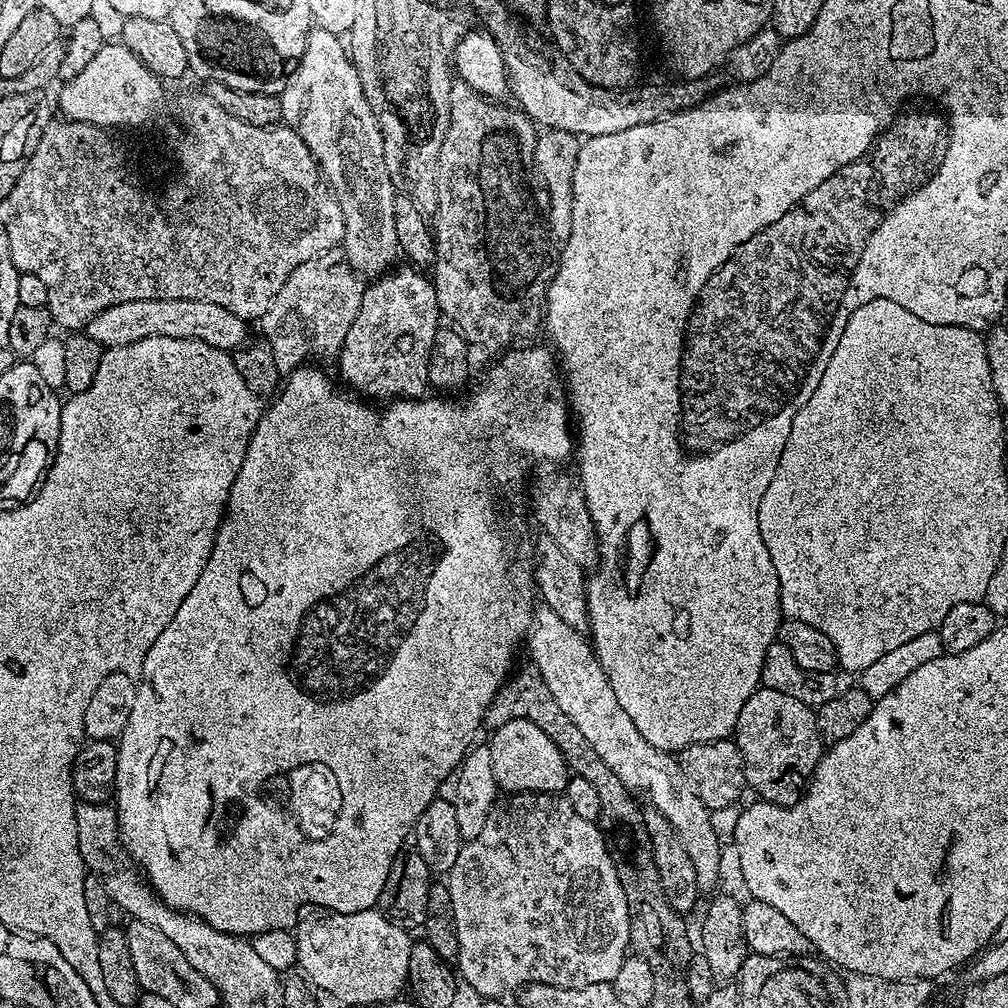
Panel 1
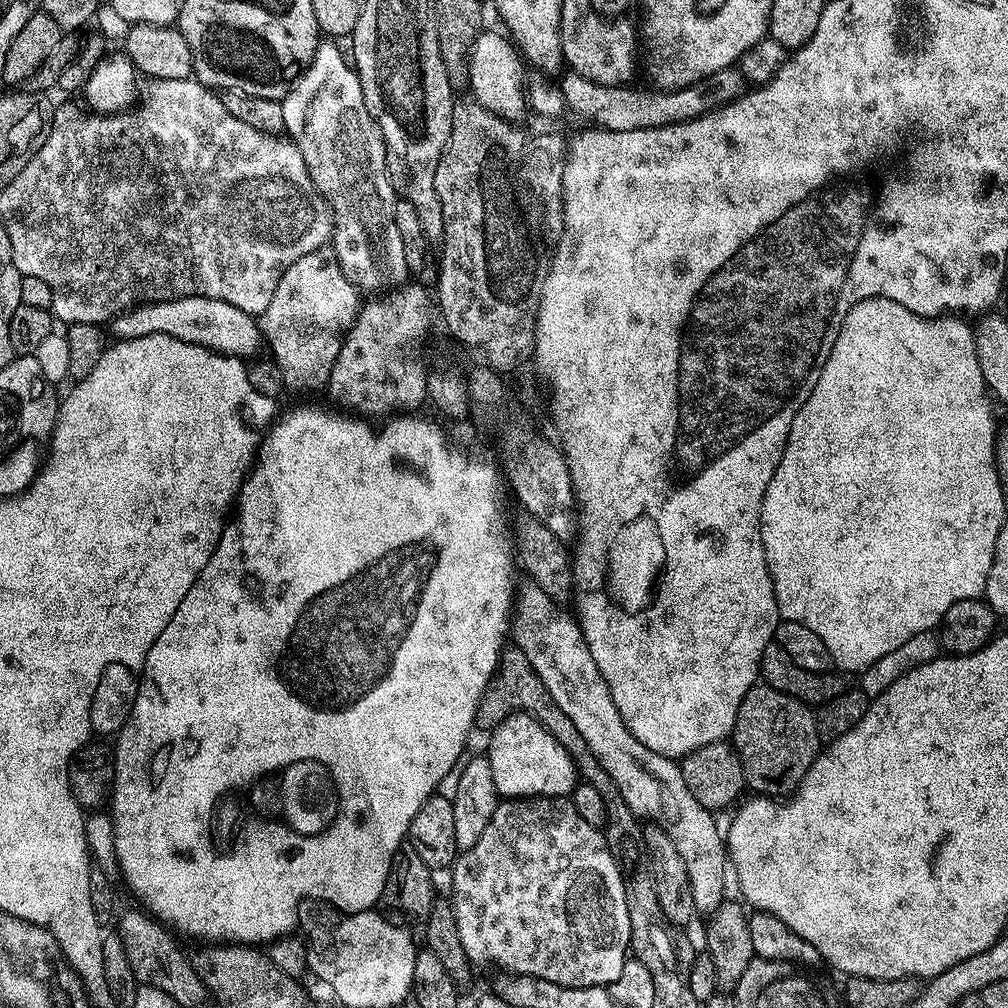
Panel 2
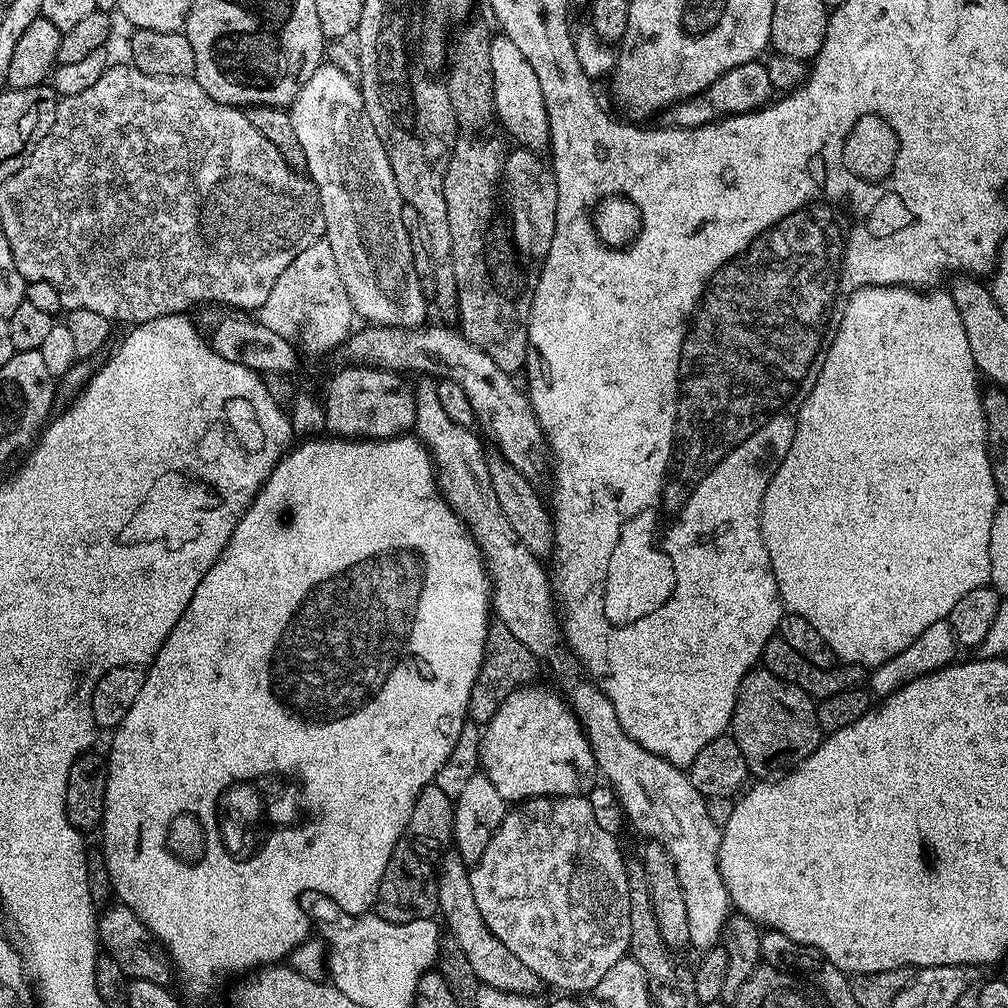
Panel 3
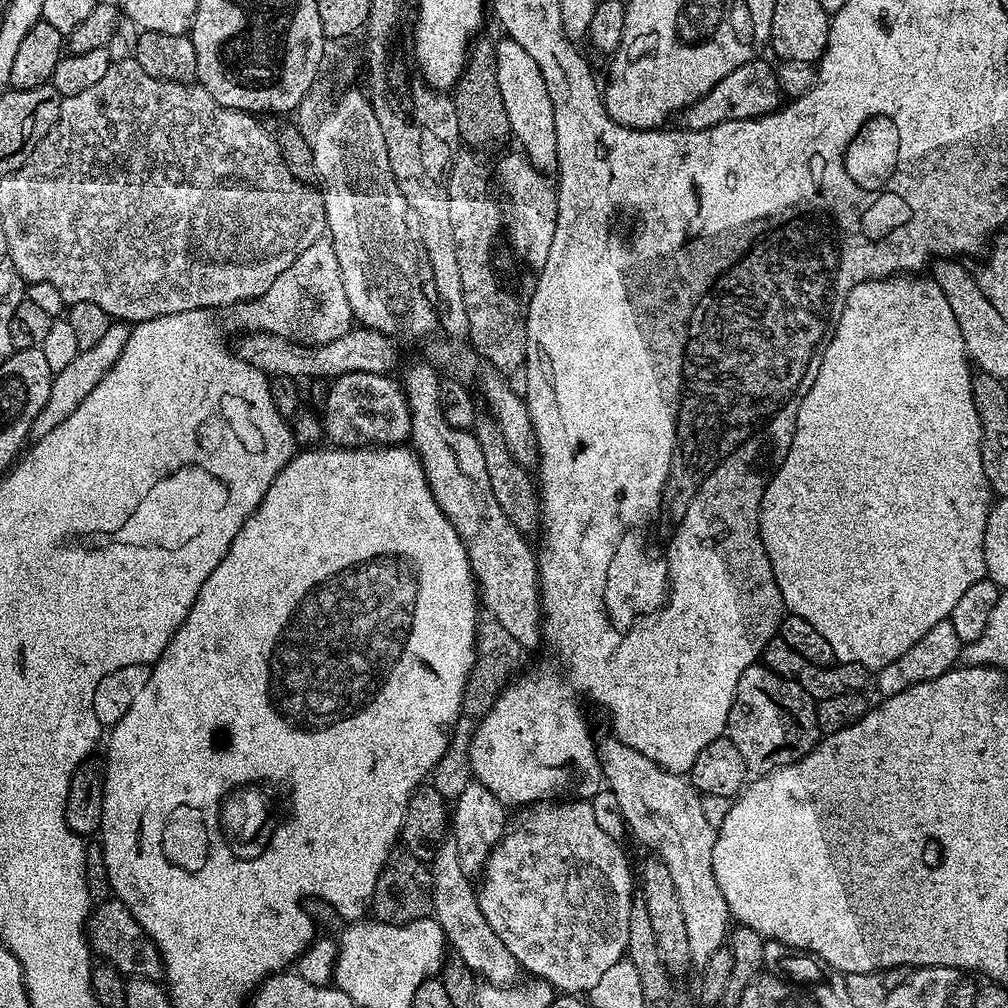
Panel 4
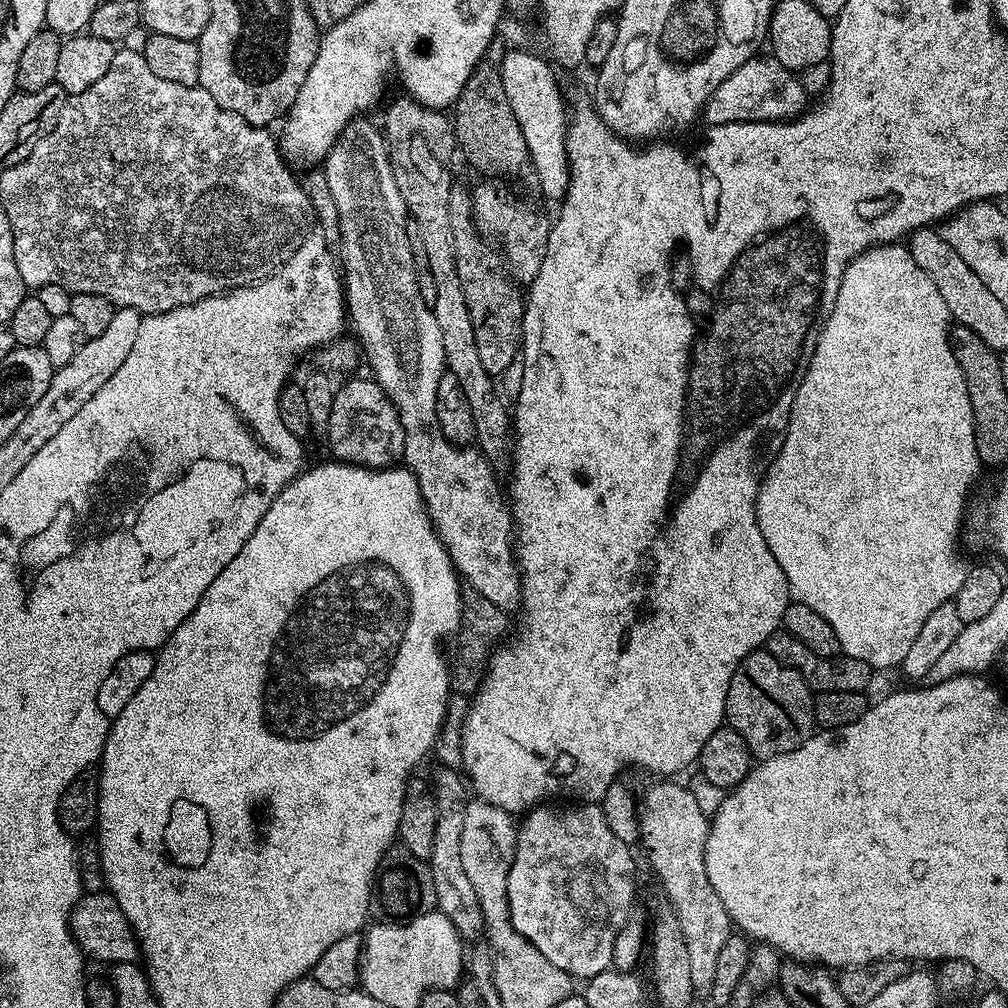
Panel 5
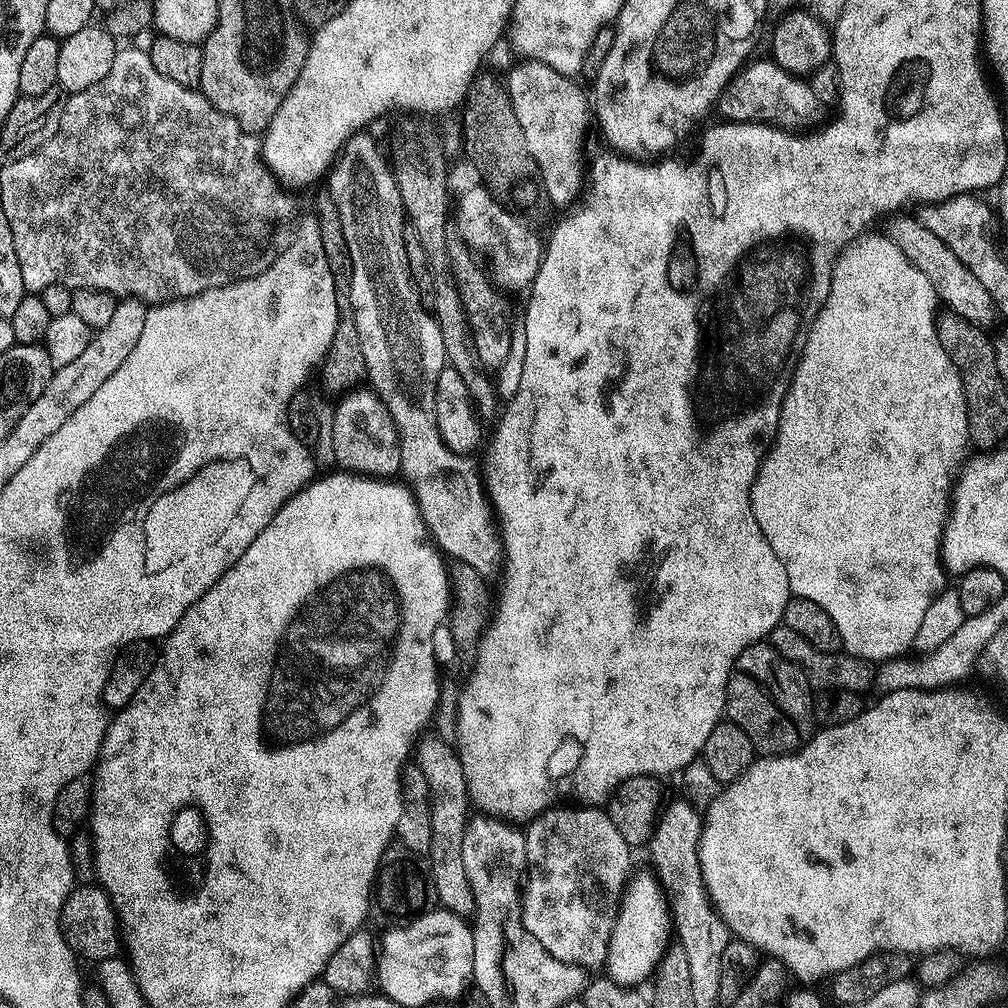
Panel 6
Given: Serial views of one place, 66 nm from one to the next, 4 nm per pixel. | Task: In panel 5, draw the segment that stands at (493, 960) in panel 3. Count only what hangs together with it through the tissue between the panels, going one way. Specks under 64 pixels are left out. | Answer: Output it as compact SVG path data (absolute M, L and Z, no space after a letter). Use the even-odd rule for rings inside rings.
M440 768L436 772L434 791L438 822L434 825L434 850L430 850L430 858L426 863L434 878L436 908L443 916L450 918L461 937L479 937L484 930L482 906L478 902L478 894L474 894L474 885L470 878L466 878L466 869L462 866L462 825L466 823L466 806L470 792L466 787L465 777L457 772L452 768Z

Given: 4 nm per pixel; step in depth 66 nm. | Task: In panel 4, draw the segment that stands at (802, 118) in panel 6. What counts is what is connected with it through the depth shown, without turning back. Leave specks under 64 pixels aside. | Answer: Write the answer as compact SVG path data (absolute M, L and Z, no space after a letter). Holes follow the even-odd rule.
M763 58L745 60L732 68L730 74L722 78L722 82L711 85L707 92L700 93L697 100L693 100L690 107L683 109L683 127L687 131L710 130L710 126L718 126L722 122L735 120L757 120L759 116L769 116L781 107L782 93L778 86L776 69Z

